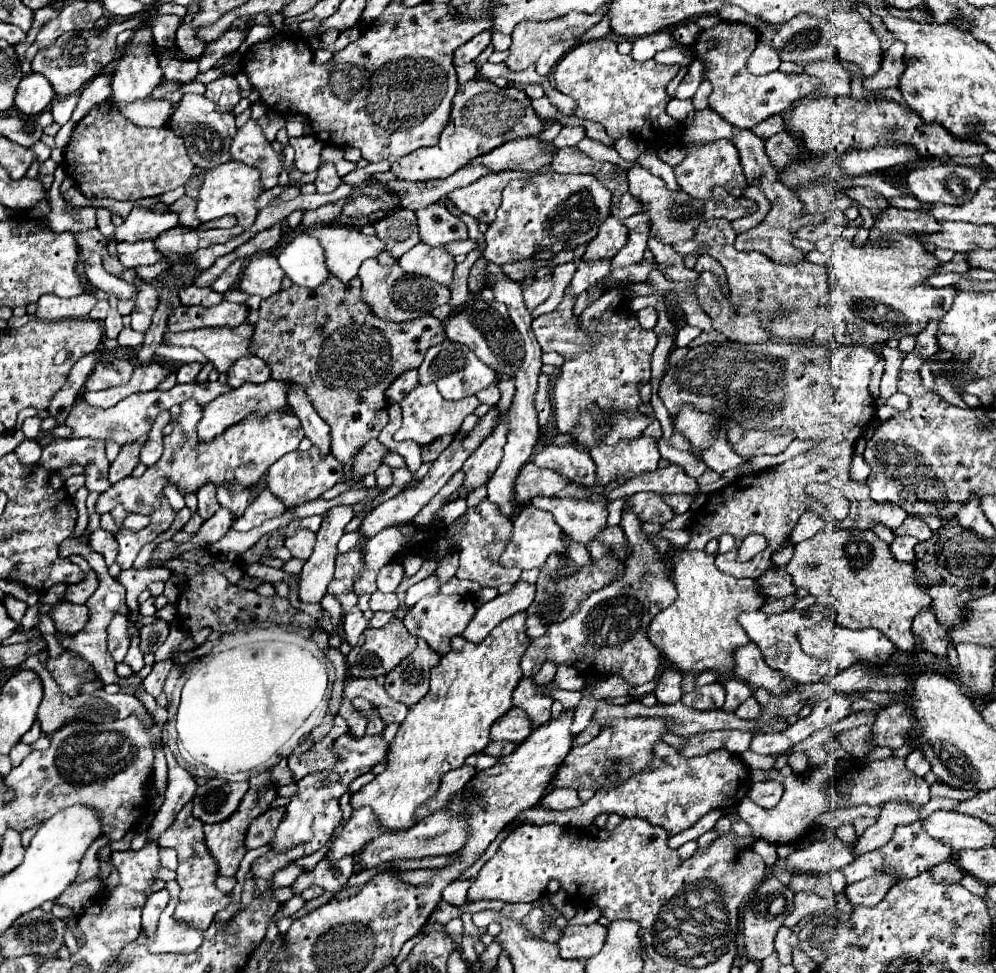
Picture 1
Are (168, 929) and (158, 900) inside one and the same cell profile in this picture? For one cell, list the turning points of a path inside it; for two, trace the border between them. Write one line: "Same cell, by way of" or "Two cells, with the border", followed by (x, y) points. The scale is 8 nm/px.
Two cells, with the border (150, 942), (154, 941), (159, 917), (161, 916), (161, 913), (165, 910), (168, 899)

